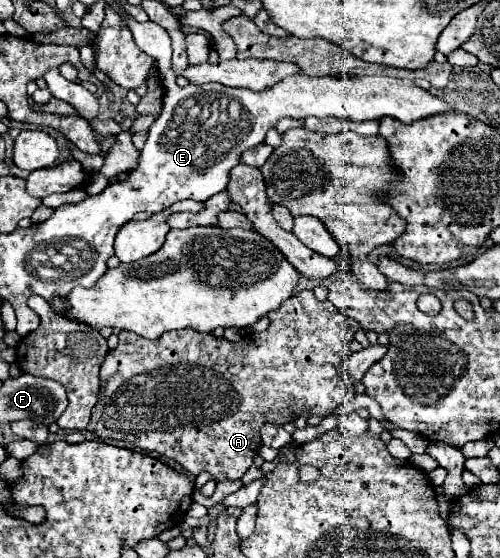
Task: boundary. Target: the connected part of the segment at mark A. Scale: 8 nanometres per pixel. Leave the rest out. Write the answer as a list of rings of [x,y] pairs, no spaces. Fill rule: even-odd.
[[[303,290],[295,296],[291,296],[285,304],[281,304],[279,310],[273,310],[269,314],[271,326],[265,332],[255,332],[245,336],[241,342],[229,342],[225,338],[217,338],[211,332],[205,334],[197,334],[197,330],[173,330],[169,334],[161,334],[161,338],[157,340],[145,340],[133,332],[119,332],[119,344],[115,350],[111,350],[105,356],[105,362],[101,366],[101,390],[99,390],[99,400],[91,412],[91,422],[87,426],[87,430],[91,434],[95,434],[97,438],[105,440],[105,442],[115,442],[117,446],[131,446],[135,450],[149,450],[149,452],[157,452],[161,456],[173,458],[177,464],[181,464],[189,474],[197,476],[201,472],[209,472],[213,476],[215,482],[221,480],[239,480],[251,466],[253,466],[253,458],[259,454],[261,448],[261,426],[265,422],[273,422],[273,424],[287,424],[287,422],[295,422],[299,416],[303,418],[311,418],[311,416],[331,416],[335,414],[335,410],[345,404],[347,400],[355,398],[355,388],[353,382],[345,382],[345,378],[341,378],[341,362],[351,354],[349,350],[349,342],[353,340],[353,334],[361,328],[353,318],[345,316],[337,306],[333,306],[329,300],[325,302],[317,302],[311,290]]]

